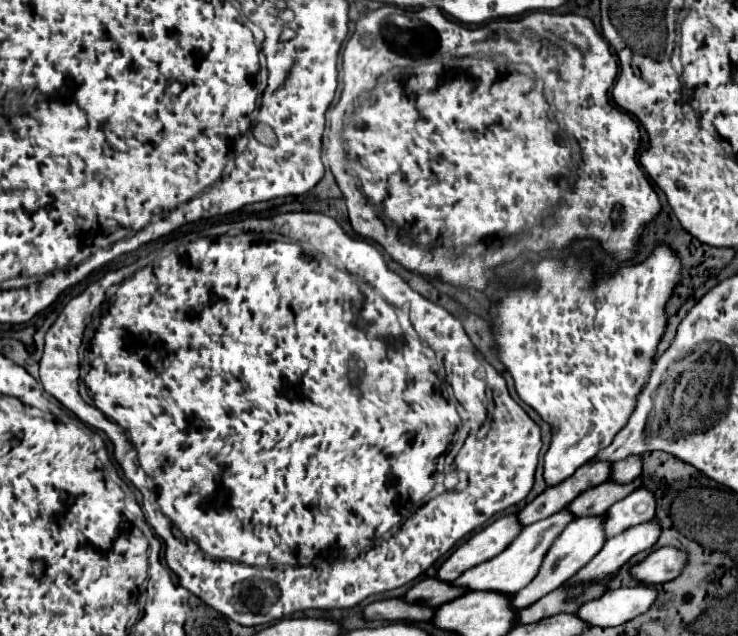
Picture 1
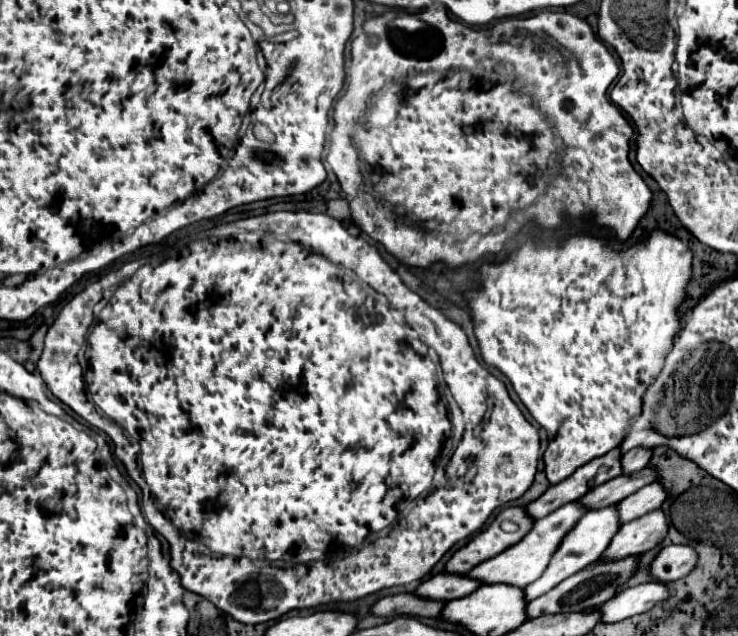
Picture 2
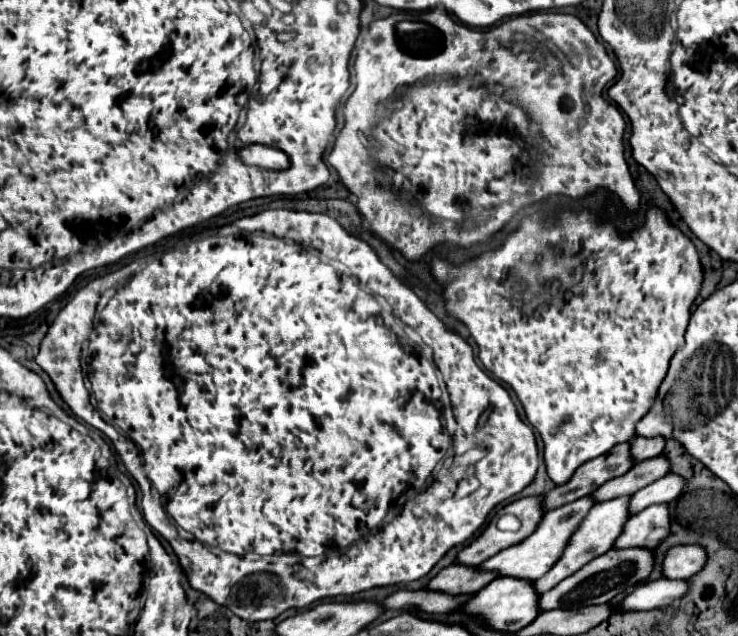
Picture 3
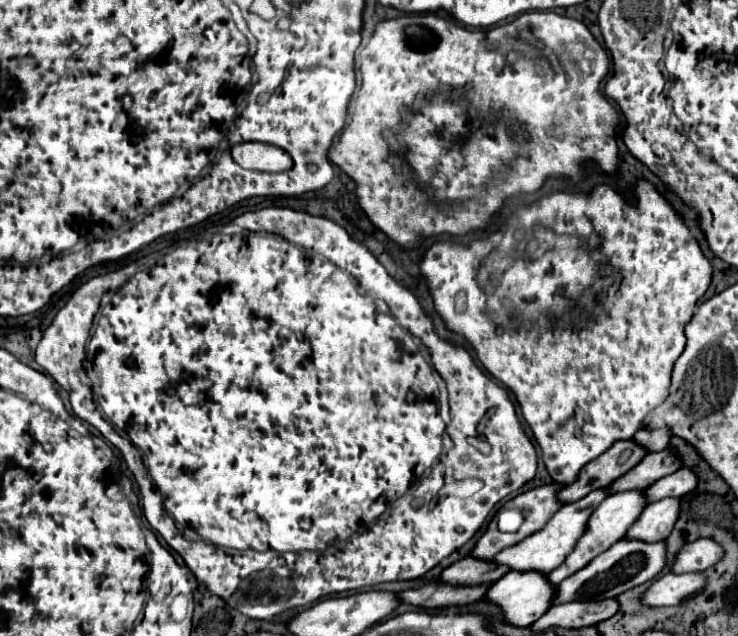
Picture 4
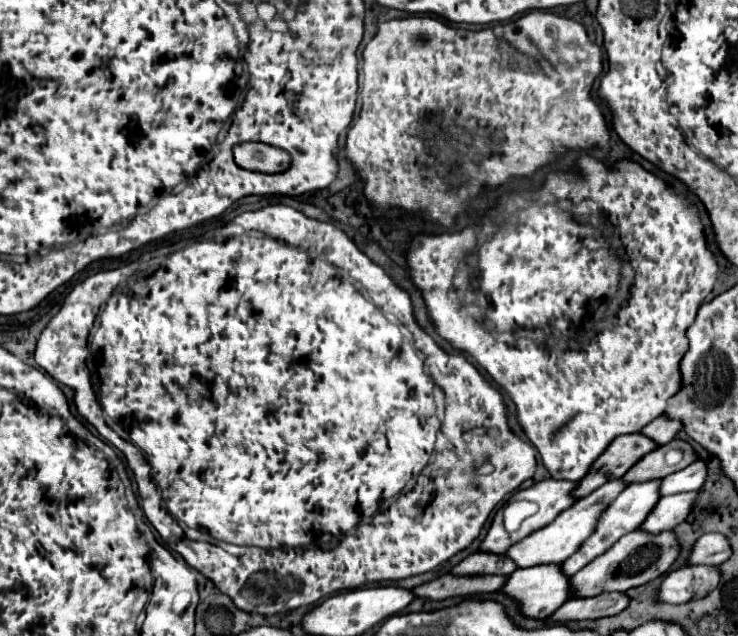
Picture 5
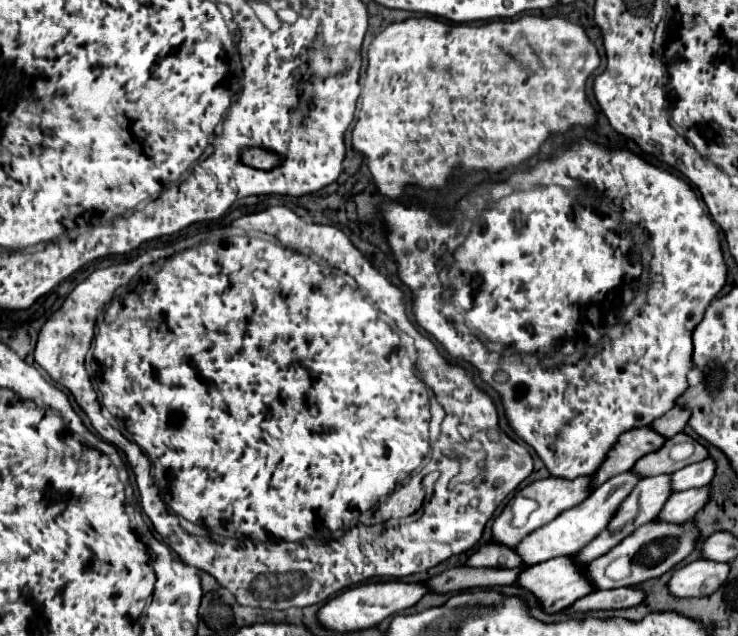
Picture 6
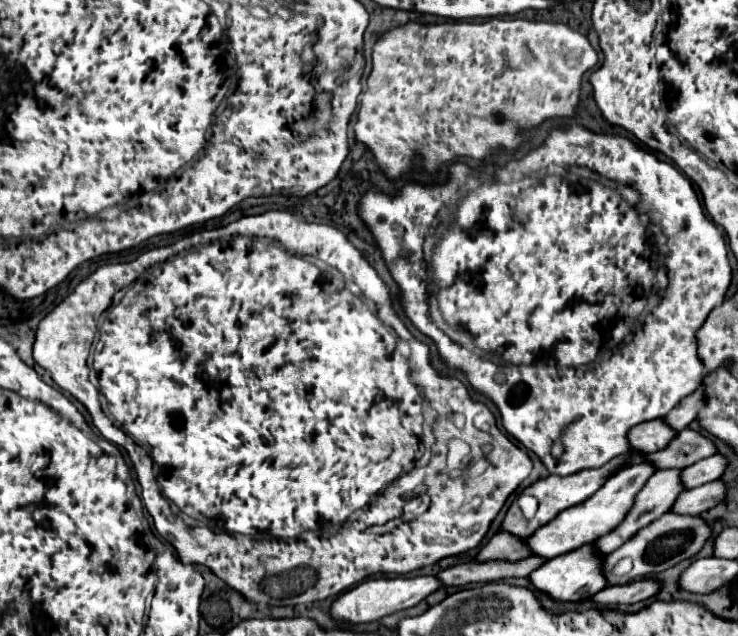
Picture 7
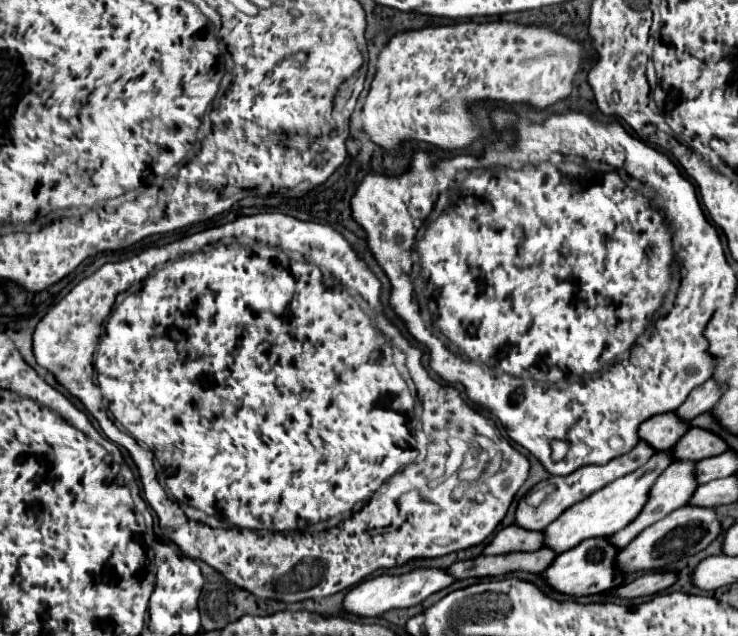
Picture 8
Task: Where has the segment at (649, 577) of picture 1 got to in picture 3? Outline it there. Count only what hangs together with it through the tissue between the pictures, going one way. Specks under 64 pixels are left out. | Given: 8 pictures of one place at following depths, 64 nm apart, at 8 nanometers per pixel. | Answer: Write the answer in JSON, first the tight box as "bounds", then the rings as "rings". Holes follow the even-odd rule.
{"bounds":[664,544,708,578],"rings":[[[684,544],[668,550],[664,560],[664,576],[666,578],[692,578],[696,572],[704,568],[708,562],[708,554],[702,544]]]}

